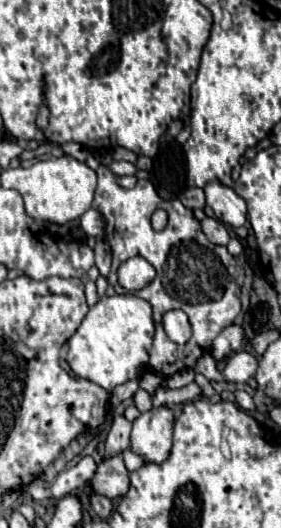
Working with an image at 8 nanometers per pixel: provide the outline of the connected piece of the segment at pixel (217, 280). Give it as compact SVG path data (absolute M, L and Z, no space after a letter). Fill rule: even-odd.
M99 165L97 177L99 177L99 185L97 185L93 209L97 209L105 217L105 241L109 243L113 253L113 267L111 267L111 273L107 275L109 285L113 285L117 293L127 293L117 283L117 265L135 255L149 259L149 263L157 269L157 277L147 287L135 293L137 297L143 297L145 301L151 303L153 319L157 327L155 335L161 335L161 337L153 337L149 365L159 377L165 377L165 379L179 371L193 369L195 361L211 349L213 339L227 325L231 325L241 311L239 293L241 293L241 283L245 279L243 263L241 259L233 257L225 247L213 245L205 237L201 223L193 217L191 209L187 209L179 199L171 199L171 201L161 199L149 181L139 179L133 189L123 189L117 183L117 175L107 165ZM157 207L163 207L169 213L169 225L159 233L151 229L151 221L149 221L151 213ZM171 309L181 309L189 317L193 335L191 335L191 341L187 341L187 345L175 345L169 337L165 337L161 317Z

